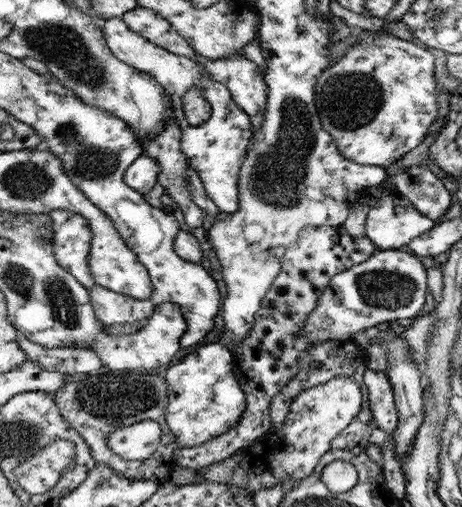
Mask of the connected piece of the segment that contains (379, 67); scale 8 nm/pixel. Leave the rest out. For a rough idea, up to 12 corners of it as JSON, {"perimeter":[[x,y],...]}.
{"perimeter":[[365,33],[320,75],[346,158],[386,168],[440,117],[433,54]]}

